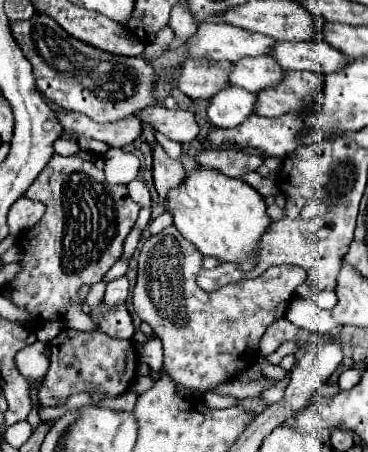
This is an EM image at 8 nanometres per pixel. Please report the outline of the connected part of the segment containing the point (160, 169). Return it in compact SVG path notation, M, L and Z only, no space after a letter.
M159 142L153 144L153 182L161 198L165 198L167 190L181 184L185 178L185 168L181 160L173 160L167 156Z

